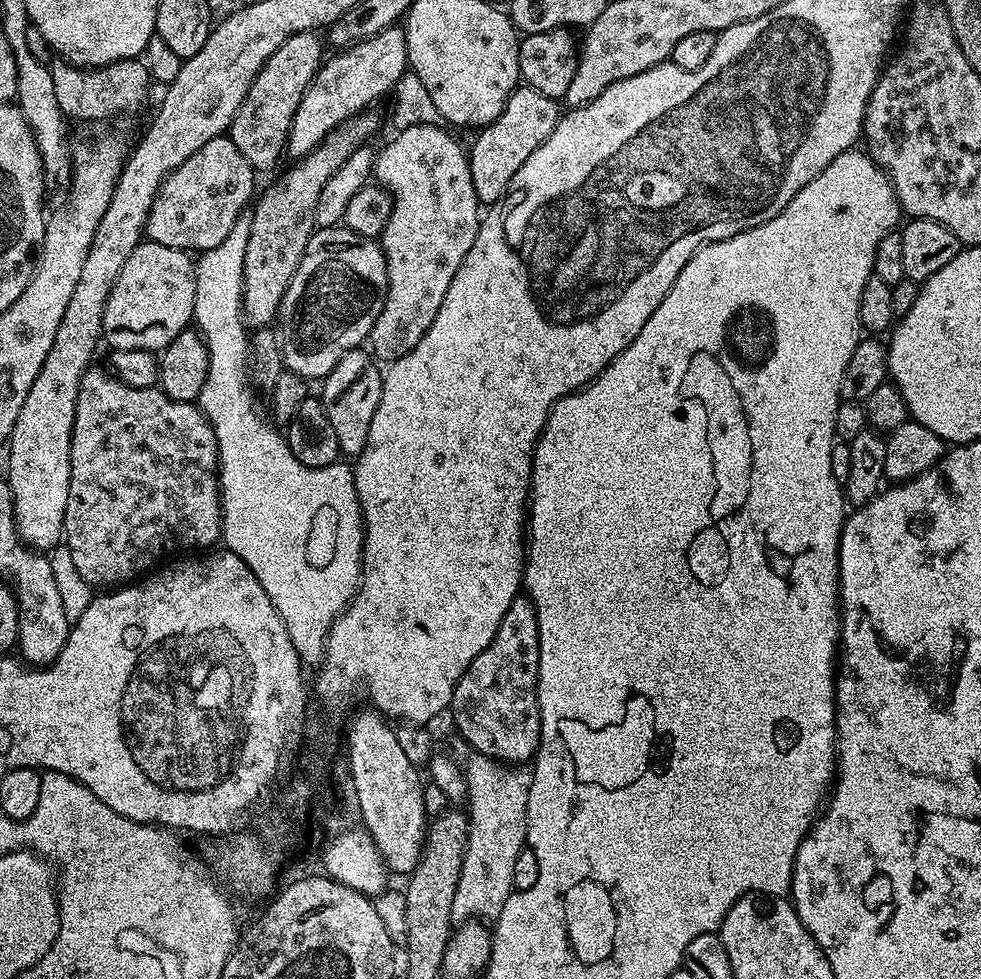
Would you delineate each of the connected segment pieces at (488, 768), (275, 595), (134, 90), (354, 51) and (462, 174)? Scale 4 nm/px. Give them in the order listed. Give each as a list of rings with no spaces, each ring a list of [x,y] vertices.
[[[459,734],[453,735],[450,755],[459,764],[466,778],[468,798],[466,815],[468,818],[468,841],[462,858],[462,874],[454,890],[452,923],[459,926],[465,922],[492,922],[504,911],[506,898],[513,895],[514,861],[525,848],[528,839],[528,799],[530,786],[534,782],[534,772],[528,766],[509,766],[491,756],[475,752]]]
[[[246,207],[242,210],[242,214],[238,214],[238,222],[234,222],[234,226],[230,226],[230,234],[226,234],[226,238],[222,238],[222,242],[218,242],[218,246],[199,253],[198,259],[195,261],[196,285],[194,286],[194,314],[192,319],[195,331],[200,333],[200,337],[204,340],[204,345],[208,351],[208,373],[206,374],[206,382],[200,391],[198,407],[203,410],[204,416],[214,430],[214,438],[217,439],[220,506],[223,516],[223,547],[229,552],[238,554],[238,558],[242,562],[246,562],[246,566],[250,566],[250,570],[254,570],[254,578],[258,578],[258,582],[262,582],[262,590],[266,590],[270,602],[274,602],[274,610],[278,610],[278,614],[286,626],[286,634],[290,636],[290,642],[294,642],[294,650],[300,659],[301,665],[309,666],[308,664],[312,664],[312,666],[319,666],[324,660],[324,643],[328,641],[328,632],[332,628],[332,624],[340,617],[340,613],[347,608],[360,586],[360,574],[364,570],[364,515],[360,513],[360,503],[356,493],[356,477],[353,469],[349,465],[347,468],[344,462],[337,462],[321,468],[302,466],[302,462],[298,462],[298,458],[294,458],[285,433],[269,419],[266,412],[266,417],[264,417],[264,412],[260,409],[259,402],[256,401],[257,393],[254,391],[254,385],[250,379],[250,329],[244,319],[244,267],[246,266],[246,241],[250,238],[251,221],[252,208]]]
[[[63,58],[51,61],[52,77],[54,78],[54,95],[58,98],[60,111],[69,121],[81,120],[84,124],[100,124],[103,120],[112,120],[115,116],[132,116],[148,100],[148,84],[150,77],[143,59],[119,60],[107,64],[105,68],[77,68]]]
[[[400,26],[382,30],[332,55],[321,63],[302,102],[298,104],[288,135],[286,152],[289,157],[292,155],[292,158],[299,158],[310,154],[310,150],[318,147],[338,125],[345,124],[359,112],[371,109],[375,105],[372,103],[384,95],[385,99],[404,77],[404,73],[409,71],[408,47],[404,28]]]
[[[440,124],[401,128],[374,158],[375,183],[392,195],[390,222],[386,222],[378,237],[386,258],[388,297],[370,337],[370,352],[377,361],[397,360],[418,346],[430,322],[434,322],[438,306],[442,306],[442,298],[446,298],[446,290],[450,290],[450,282],[454,282],[454,274],[458,274],[458,266],[462,266],[462,258],[466,258],[470,246],[474,246],[474,238],[480,229],[482,205],[474,190],[474,178],[470,178],[468,152],[465,145],[463,148],[447,130]]]

